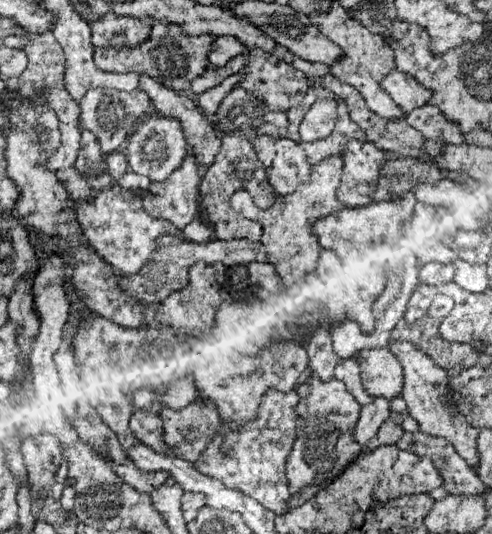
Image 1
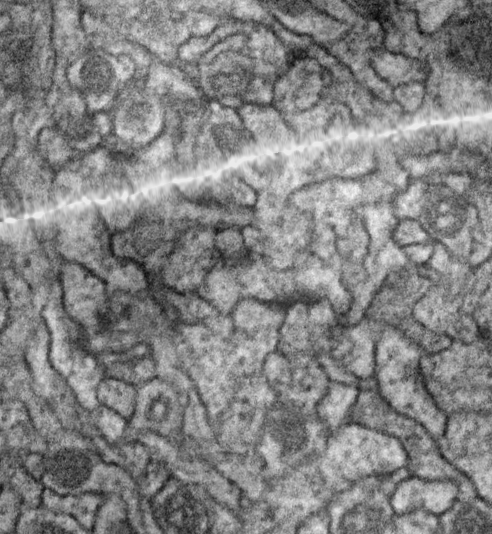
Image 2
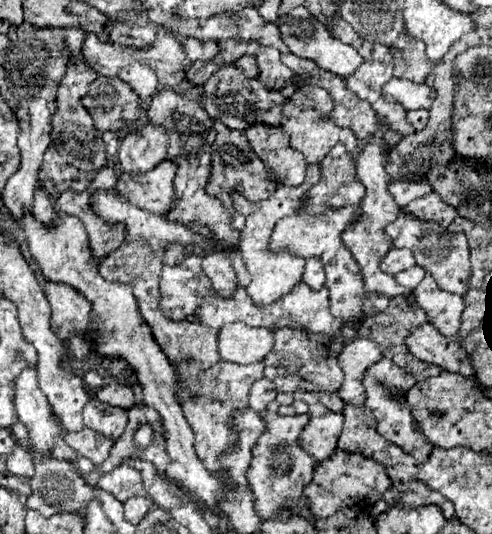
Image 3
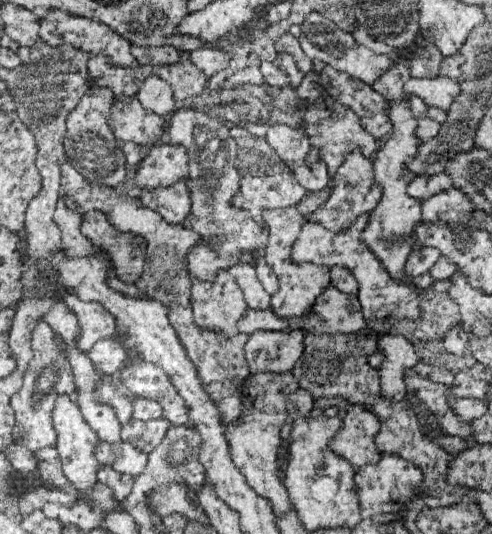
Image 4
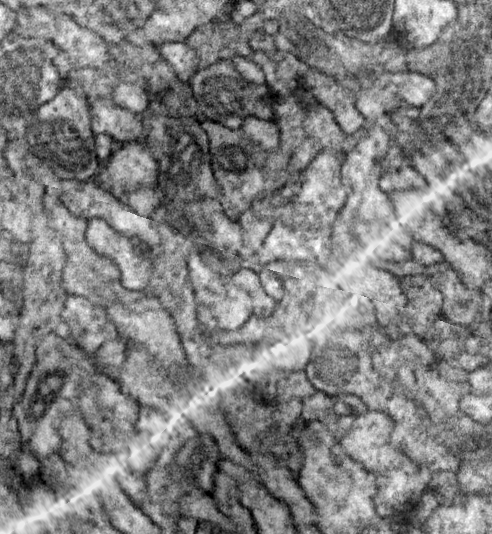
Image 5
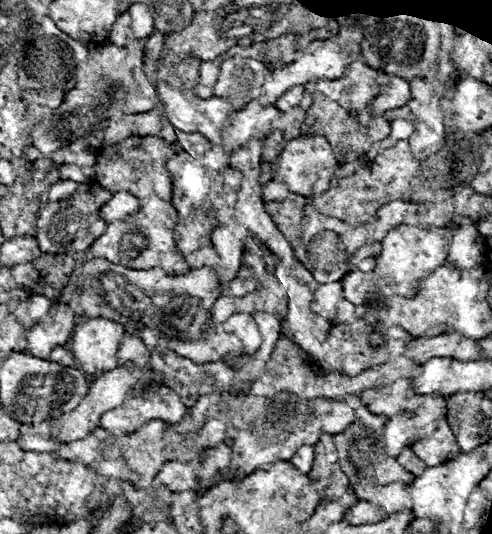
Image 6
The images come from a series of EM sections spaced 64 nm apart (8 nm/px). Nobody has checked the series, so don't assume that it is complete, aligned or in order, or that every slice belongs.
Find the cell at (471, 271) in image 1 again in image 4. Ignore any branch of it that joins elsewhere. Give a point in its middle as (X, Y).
(478, 310)

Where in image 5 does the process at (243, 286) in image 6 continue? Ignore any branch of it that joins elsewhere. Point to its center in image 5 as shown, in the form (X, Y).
(272, 284)

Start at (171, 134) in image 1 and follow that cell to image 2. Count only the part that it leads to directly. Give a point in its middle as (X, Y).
(142, 118)

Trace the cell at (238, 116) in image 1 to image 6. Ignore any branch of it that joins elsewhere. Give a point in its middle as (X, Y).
(71, 224)

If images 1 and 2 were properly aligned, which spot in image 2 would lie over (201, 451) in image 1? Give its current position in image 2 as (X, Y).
(170, 421)

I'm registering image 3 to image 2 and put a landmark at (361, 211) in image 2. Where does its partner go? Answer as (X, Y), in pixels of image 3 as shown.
(350, 238)

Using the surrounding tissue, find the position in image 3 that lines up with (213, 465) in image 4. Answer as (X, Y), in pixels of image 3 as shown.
(175, 456)

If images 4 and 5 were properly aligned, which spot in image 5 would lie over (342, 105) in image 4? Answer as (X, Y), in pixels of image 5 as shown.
(314, 99)

